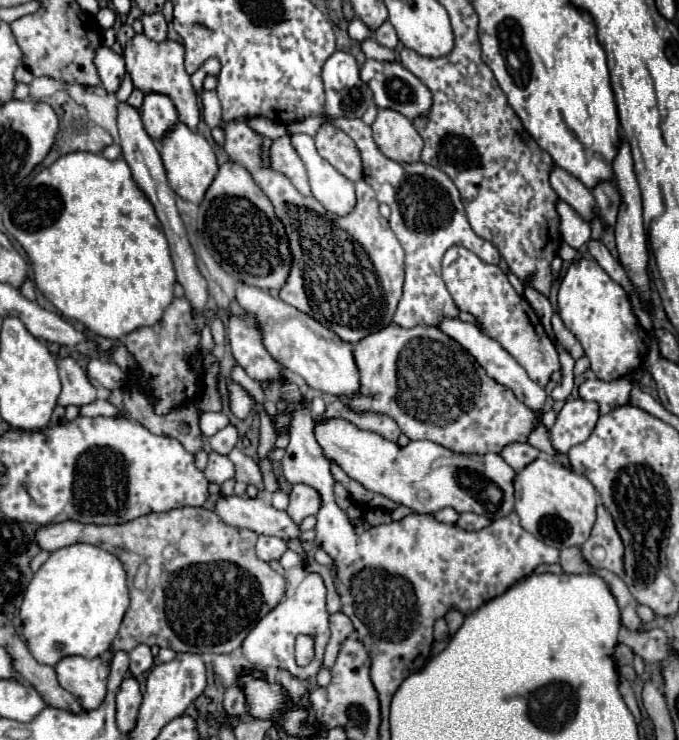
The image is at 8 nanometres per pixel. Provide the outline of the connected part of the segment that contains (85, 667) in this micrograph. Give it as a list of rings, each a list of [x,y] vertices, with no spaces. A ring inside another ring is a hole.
[[[67,656],[57,662],[55,672],[61,688],[71,692],[85,710],[101,706],[107,692],[107,676],[109,676],[107,660],[103,658],[87,660],[83,656]]]

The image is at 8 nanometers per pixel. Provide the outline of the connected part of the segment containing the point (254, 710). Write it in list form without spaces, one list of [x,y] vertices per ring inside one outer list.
[[[251,676],[243,678],[243,688],[253,718],[269,718],[273,710],[283,706],[283,694],[277,684],[269,680],[255,680]]]

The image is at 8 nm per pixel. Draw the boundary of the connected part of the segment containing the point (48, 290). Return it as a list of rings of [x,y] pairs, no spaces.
[[[71,152],[61,156],[57,162],[53,162],[49,168],[43,168],[39,174],[35,174],[29,182],[29,190],[25,192],[25,196],[19,202],[11,202],[7,204],[5,212],[3,212],[3,224],[5,230],[11,238],[15,238],[21,248],[27,252],[31,264],[33,264],[33,274],[35,274],[35,284],[37,288],[43,292],[43,296],[61,312],[63,318],[69,320],[77,320],[81,322],[89,332],[95,332],[99,336],[117,340],[123,338],[125,334],[143,328],[143,326],[153,326],[161,320],[165,308],[171,304],[173,300],[173,286],[175,286],[175,270],[173,270],[173,262],[171,262],[171,252],[169,252],[169,244],[165,238],[165,232],[161,228],[161,222],[157,220],[157,214],[153,212],[153,204],[149,200],[145,200],[145,194],[141,192],[141,188],[137,188],[129,166],[125,164],[125,160],[117,158],[117,160],[107,160],[101,154],[91,154],[91,152]]]

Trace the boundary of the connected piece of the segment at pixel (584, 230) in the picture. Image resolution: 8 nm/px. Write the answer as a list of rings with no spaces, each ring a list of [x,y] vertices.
[[[565,202],[557,204],[557,212],[561,216],[561,236],[571,248],[581,250],[581,246],[585,246],[591,240],[591,226],[579,218],[573,208]]]

